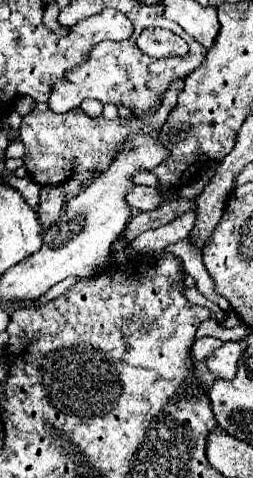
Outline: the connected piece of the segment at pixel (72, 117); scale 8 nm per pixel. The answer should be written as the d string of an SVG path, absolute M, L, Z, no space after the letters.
M179 80L173 82L169 90L165 92L159 110L145 118L133 116L129 120L123 120L123 118L105 120L105 118L89 118L81 110L73 110L67 114L55 114L50 109L33 110L23 118L23 124L19 128L21 142L25 146L23 160L29 176L39 186L45 186L45 184L57 186L81 172L101 174L103 170L107 170L107 166L111 166L111 158L115 158L115 150L119 150L119 146L123 146L123 142L127 142L131 134L139 134L139 130L159 130L165 124L169 112L177 104L177 96L183 90L183 86L185 84Z

